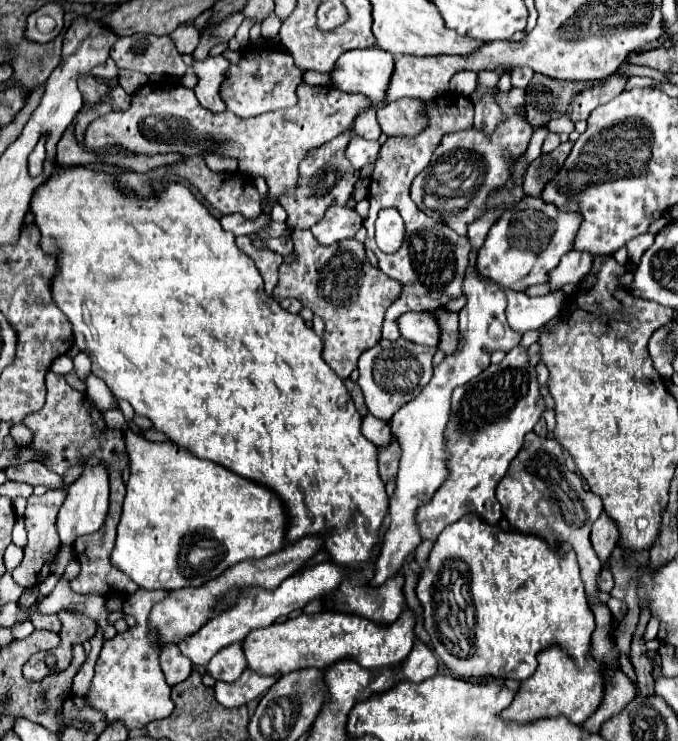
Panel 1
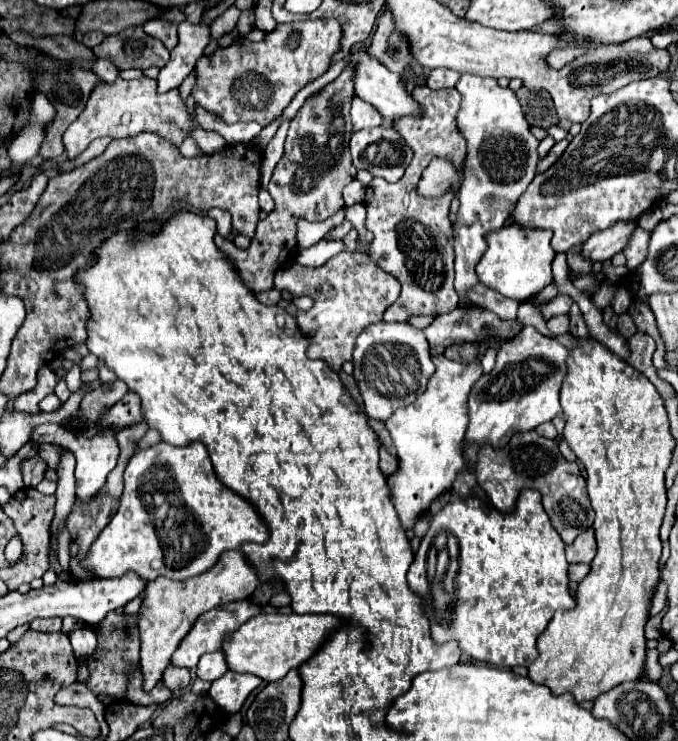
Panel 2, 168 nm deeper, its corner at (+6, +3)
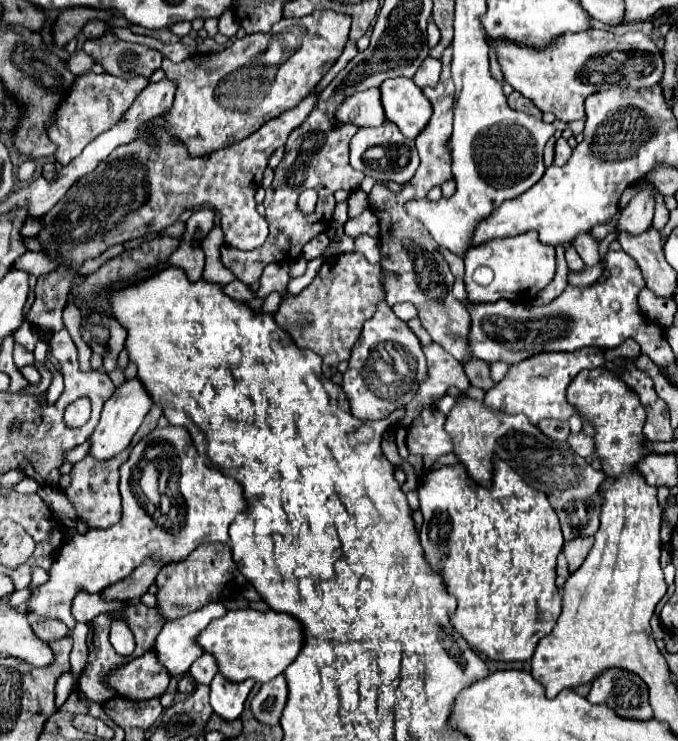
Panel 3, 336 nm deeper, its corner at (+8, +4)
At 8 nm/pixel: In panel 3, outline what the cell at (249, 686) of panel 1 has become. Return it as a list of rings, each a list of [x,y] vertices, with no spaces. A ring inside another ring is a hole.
[[[217,674],[211,682],[211,706],[223,720],[235,720],[245,706],[245,700],[253,688],[253,680],[231,682],[223,674]]]

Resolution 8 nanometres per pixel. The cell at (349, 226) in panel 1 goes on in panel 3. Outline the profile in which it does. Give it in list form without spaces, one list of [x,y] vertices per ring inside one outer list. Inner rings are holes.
[[[321,232],[321,234],[317,234],[311,242],[307,242],[307,244],[303,246],[303,256],[305,256],[307,260],[313,260],[313,258],[317,258],[317,256],[323,254],[323,250],[327,248],[327,244],[329,244],[329,236],[327,236],[325,232]]]

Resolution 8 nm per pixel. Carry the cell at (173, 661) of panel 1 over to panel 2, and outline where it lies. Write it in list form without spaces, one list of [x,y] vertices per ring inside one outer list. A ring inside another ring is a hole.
[[[169,665],[167,671],[165,671],[165,677],[163,677],[163,683],[165,683],[171,691],[181,691],[181,689],[189,687],[189,683],[191,683],[189,669],[181,669],[181,667]]]

